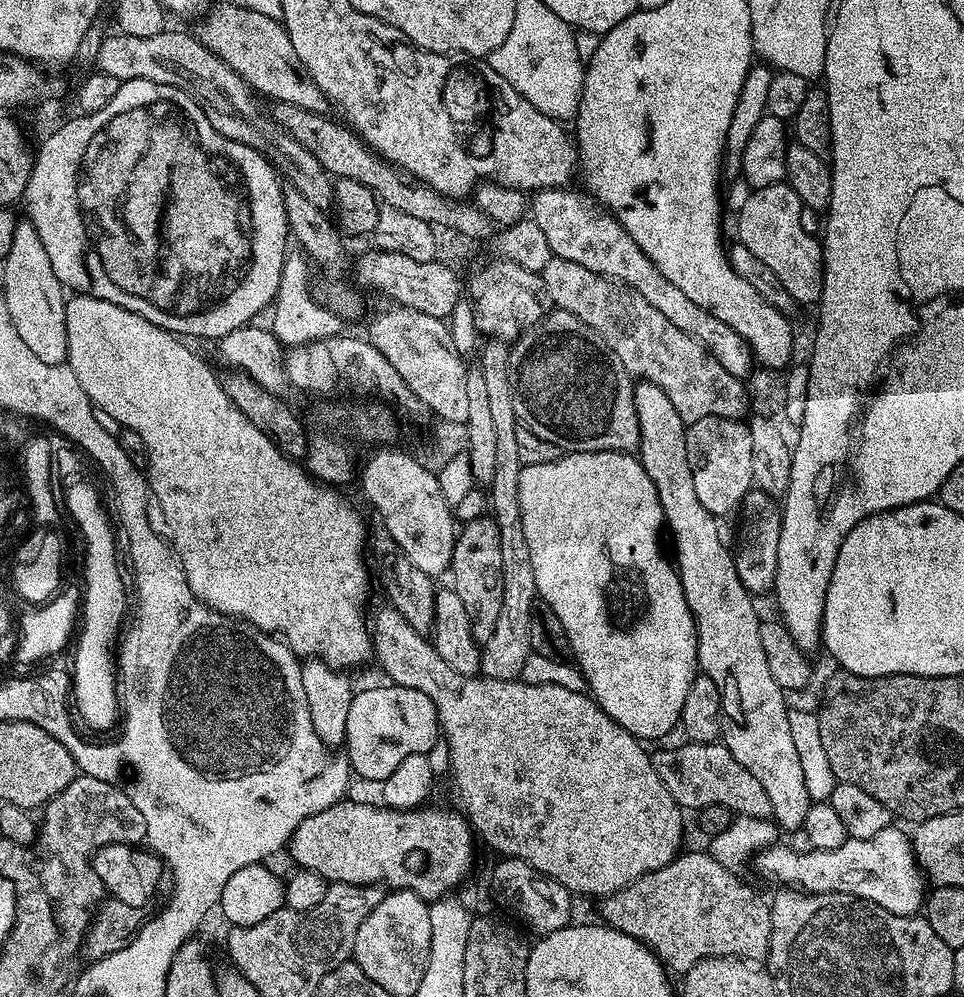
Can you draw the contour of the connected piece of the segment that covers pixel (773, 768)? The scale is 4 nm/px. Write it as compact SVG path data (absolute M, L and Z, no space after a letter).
M647 382L637 383L635 390L634 406L640 427L638 459L646 474L650 474L650 482L654 482L667 535L672 535L672 544L676 547L674 567L680 576L686 602L696 623L696 663L701 673L714 680L718 694L721 695L722 743L730 750L730 754L734 754L734 758L738 758L738 762L742 762L742 766L746 766L746 770L750 770L750 774L754 774L754 778L758 778L758 782L762 782L762 786L766 786L766 794L770 797L772 807L771 817L775 823L783 831L784 828L788 832L795 828L796 831L803 829L806 814L810 814L810 806L814 801L810 798L806 774L802 774L802 758L798 758L798 749L795 748L794 738L790 734L789 697L785 689L780 688L778 682L774 682L774 674L770 674L766 654L762 651L762 616L756 613L756 608L752 605L753 593L748 592L738 578L733 553L720 537L720 528L716 525L719 524L717 517L712 516L706 506L702 506L702 501L694 490L694 474L690 474L690 462L686 458L686 425L667 398L665 390Z

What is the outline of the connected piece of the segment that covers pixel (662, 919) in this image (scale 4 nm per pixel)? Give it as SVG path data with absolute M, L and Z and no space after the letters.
M707 851L688 852L676 857L666 866L647 872L630 886L599 901L599 919L609 928L630 934L642 941L673 973L683 974L698 962L711 956L735 956L749 962L760 962L767 957L772 934L772 905L763 900L748 884L736 877L733 869L722 866Z

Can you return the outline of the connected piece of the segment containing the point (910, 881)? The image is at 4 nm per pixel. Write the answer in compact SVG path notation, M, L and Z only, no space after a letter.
M893 826L874 834L874 838L853 840L849 838L834 850L812 848L808 852L795 852L783 842L765 848L759 857L760 868L784 888L795 888L801 892L841 892L890 910L890 914L915 916L924 907L926 899L926 877L916 863L909 833Z

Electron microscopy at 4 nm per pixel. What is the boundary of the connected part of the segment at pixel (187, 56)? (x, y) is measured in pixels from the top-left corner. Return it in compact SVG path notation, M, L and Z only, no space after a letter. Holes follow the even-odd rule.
M165 30L154 34L154 38L130 38L123 34L105 35L100 40L96 52L96 65L99 71L110 74L110 78L125 80L145 80L162 86L174 86L188 95L199 108L204 109L206 118L218 134L227 140L242 142L258 150L291 189L298 192L311 205L323 210L333 207L336 190L333 177L306 150L306 146L294 142L288 131L277 124L267 111L260 109L261 101L242 77L234 74L226 62L219 60L211 50L195 35L188 32L171 32ZM288 179L288 180L287 180Z

